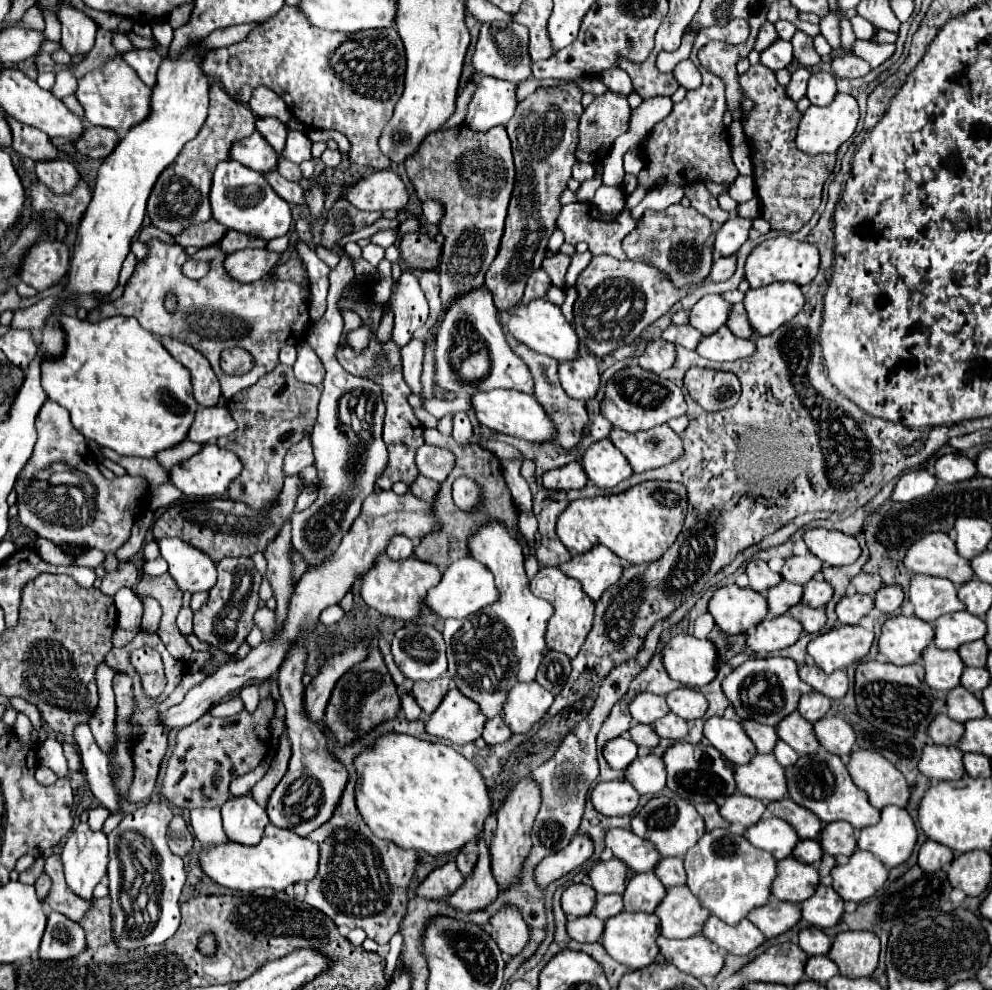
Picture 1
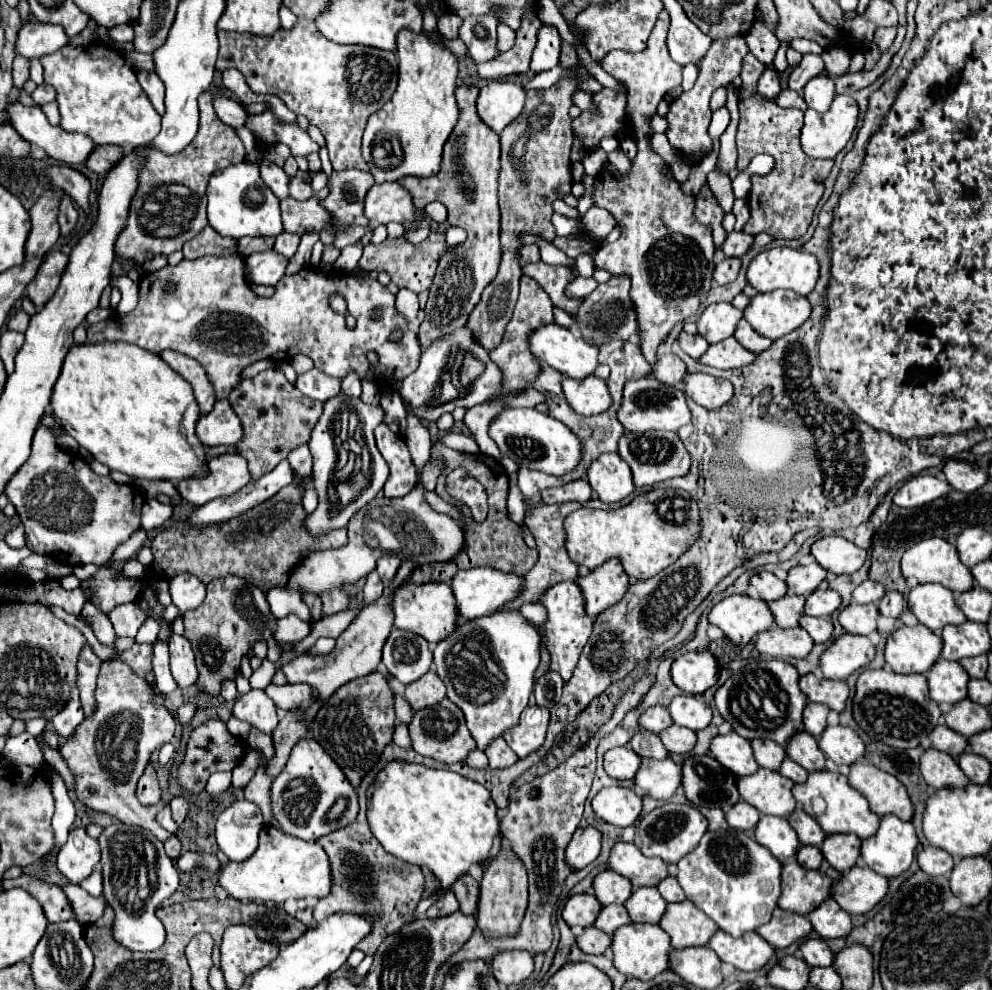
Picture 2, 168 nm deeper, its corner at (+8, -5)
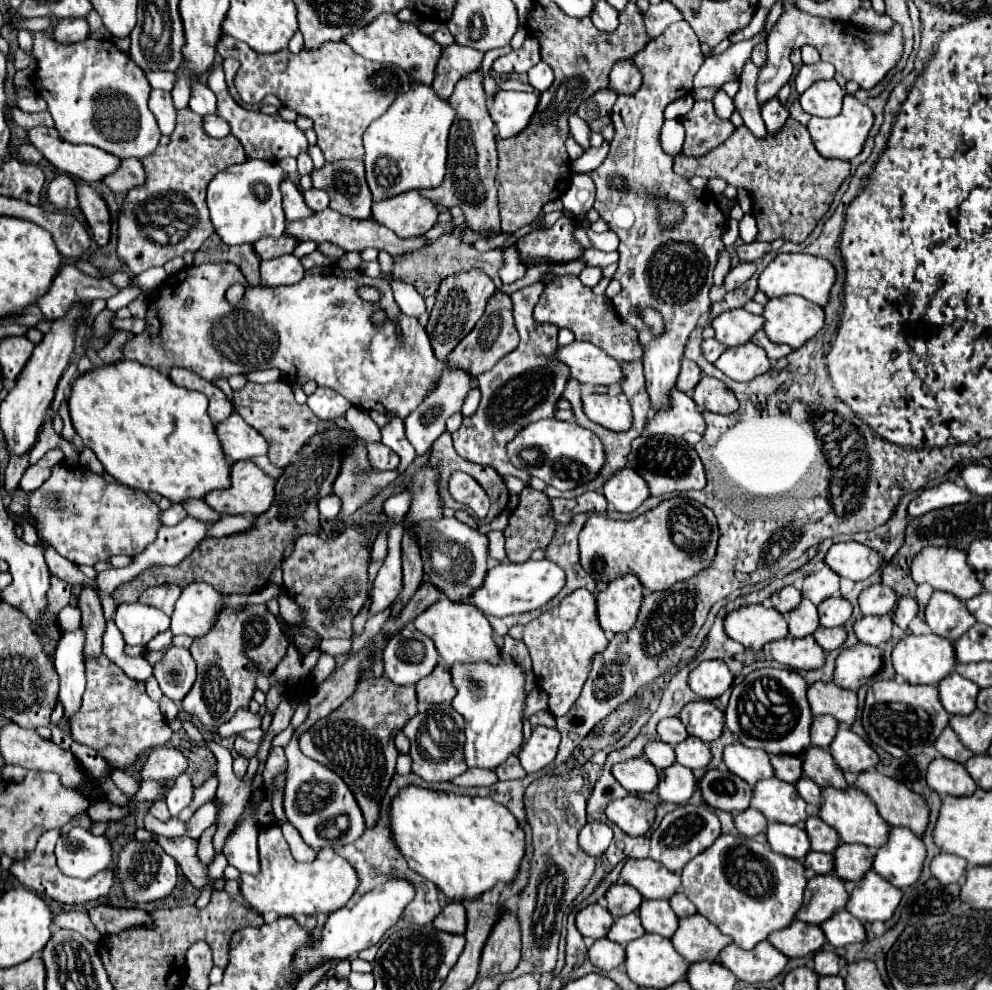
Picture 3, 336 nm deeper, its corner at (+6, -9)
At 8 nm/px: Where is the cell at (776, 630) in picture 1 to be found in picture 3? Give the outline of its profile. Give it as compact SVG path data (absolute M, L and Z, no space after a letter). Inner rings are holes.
M813 636L775 640L771 642L771 656L791 670L817 670L825 664L825 652Z

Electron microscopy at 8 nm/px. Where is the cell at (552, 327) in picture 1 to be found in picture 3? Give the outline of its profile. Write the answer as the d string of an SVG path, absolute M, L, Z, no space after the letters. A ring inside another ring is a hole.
M573 342L559 348L557 358L571 368L571 378L581 384L613 386L625 380L621 362L591 342Z

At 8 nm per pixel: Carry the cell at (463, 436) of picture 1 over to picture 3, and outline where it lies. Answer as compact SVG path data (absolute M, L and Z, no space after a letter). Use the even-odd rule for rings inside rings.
M471 388L471 392L469 392L467 398L465 398L465 404L463 404L463 408L461 408L461 414L463 414L463 416L471 416L471 414L477 410L479 396L481 396L479 388Z

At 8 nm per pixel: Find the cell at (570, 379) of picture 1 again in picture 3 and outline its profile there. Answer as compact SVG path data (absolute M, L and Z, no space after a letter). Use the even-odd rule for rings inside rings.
M589 394L583 396L585 414L615 432L625 432L633 424L631 404L625 394Z

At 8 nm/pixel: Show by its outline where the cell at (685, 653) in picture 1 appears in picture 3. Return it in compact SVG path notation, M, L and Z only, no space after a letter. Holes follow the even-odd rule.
M705 660L689 674L689 686L697 696L715 700L727 688L731 688L733 678L735 676L723 660Z

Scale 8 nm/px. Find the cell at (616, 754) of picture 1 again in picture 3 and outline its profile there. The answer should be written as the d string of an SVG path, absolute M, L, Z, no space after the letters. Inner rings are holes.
M631 758L627 762L615 764L613 776L631 794L653 792L659 784L659 772L649 760L643 760L643 758Z

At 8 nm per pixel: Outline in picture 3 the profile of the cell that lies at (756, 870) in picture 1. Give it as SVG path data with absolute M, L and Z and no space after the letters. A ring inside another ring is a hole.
M721 834L713 842L713 846L697 854L683 868L681 880L683 880L681 890L697 906L697 912L711 920L723 934L731 936L735 944L741 946L743 950L753 950L753 946L767 940L771 932L787 928L795 920L795 914L803 904L803 892L807 886L805 866L801 862L773 852L767 844L759 844L753 838L731 834Z

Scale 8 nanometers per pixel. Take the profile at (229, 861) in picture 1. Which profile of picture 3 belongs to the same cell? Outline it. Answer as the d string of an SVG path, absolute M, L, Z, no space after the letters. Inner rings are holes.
M267 826L259 834L259 856L261 856L261 874L259 876L241 876L241 894L249 906L257 908L259 914L275 912L279 916L317 916L331 914L349 904L353 898L359 876L355 868L341 858L333 848L325 848L317 854L315 862L297 862L291 856L291 850L283 838L279 826Z

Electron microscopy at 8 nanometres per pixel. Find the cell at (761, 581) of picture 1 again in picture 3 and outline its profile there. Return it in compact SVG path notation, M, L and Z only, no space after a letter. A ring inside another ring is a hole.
M785 586L779 592L775 592L771 596L771 600L773 600L775 610L779 610L783 616L787 616L793 608L799 606L799 602L803 600L803 594L797 588L793 588L793 586Z

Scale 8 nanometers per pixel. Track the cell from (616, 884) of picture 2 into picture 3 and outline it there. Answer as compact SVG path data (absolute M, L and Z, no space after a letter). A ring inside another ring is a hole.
M629 884L611 886L605 894L605 900L607 900L607 908L613 914L613 918L639 910L639 906L643 902L641 894L637 894L637 890L633 890Z

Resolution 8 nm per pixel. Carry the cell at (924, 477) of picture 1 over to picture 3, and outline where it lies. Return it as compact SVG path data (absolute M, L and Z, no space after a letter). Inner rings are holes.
M943 482L939 486L923 490L915 500L911 500L909 516L919 518L931 510L965 504L965 502L969 502L969 498L971 498L971 492L967 488L961 488L955 482Z

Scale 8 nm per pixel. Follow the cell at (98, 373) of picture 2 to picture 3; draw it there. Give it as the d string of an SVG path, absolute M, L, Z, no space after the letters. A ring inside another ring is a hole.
M121 360L111 366L101 366L95 372L87 372L71 386L69 412L83 444L97 454L105 472L123 486L161 494L173 504L183 504L189 498L201 500L213 490L231 486L229 476L233 462L225 456L215 424L207 414L207 398L201 392L175 386L159 370L141 366L139 362Z

